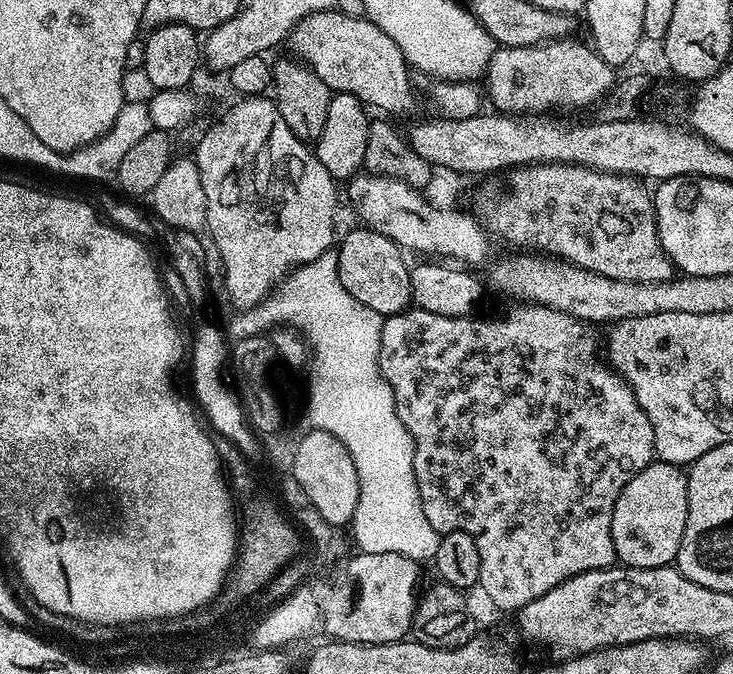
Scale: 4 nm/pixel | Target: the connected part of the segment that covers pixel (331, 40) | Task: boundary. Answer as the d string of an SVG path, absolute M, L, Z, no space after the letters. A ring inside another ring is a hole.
M339 10L309 14L292 31L291 44L291 55L312 68L333 94L354 94L369 109L381 108L384 111L381 113L393 117L410 111L416 104L416 96L412 93L413 73L408 60L398 42L394 42L394 38L390 38L390 34L373 20L347 16Z

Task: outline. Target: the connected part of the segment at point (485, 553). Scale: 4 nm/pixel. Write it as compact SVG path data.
M524 302L516 307L520 308L510 309L497 320L476 320L475 315L443 316L412 306L393 316L383 317L380 326L380 373L394 394L398 418L414 442L414 478L418 482L426 522L441 534L465 532L474 538L480 563L479 591L488 595L494 607L512 614L519 613L520 609L534 602L534 598L542 598L542 594L578 574L610 568L617 563L612 541L614 502L618 502L618 494L622 494L626 482L630 482L630 478L647 464L653 463L656 456L654 426L650 426L650 420L642 406L638 406L624 379L605 361L605 365L600 361L602 344L596 341L597 329L562 310L547 308L545 304Z

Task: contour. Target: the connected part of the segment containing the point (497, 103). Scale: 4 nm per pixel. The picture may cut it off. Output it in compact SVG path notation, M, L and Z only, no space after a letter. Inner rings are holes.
M565 38L562 40L549 40L546 44L535 44L534 46L518 46L517 48L505 48L503 46L497 47L495 54L490 58L488 63L488 70L486 73L486 81L488 80L488 92L486 88L486 96L492 99L492 104L497 113L500 114L548 114L551 108L584 108L596 104L607 94L614 83L613 65L607 64L603 58L596 53L596 49L589 46L587 43L579 44L576 38Z

